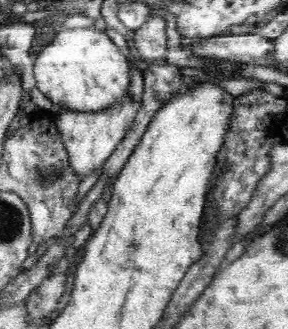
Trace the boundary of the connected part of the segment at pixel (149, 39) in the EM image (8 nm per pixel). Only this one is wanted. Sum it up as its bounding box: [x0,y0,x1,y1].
[134,18,168,64]

